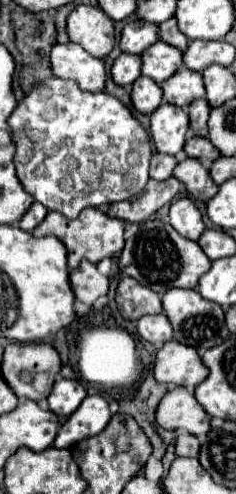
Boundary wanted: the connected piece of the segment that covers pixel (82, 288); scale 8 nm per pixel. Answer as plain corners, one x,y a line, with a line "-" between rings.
84,261
78,269
70,271
70,285
78,301
92,305
100,295
108,293
110,279
108,275
102,275
96,265

